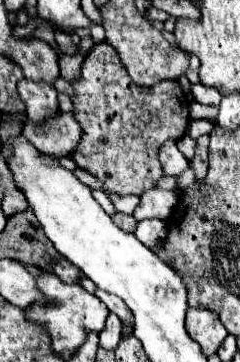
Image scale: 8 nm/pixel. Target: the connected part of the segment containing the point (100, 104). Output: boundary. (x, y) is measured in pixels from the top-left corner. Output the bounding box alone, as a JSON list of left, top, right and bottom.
[68,43,190,195]

